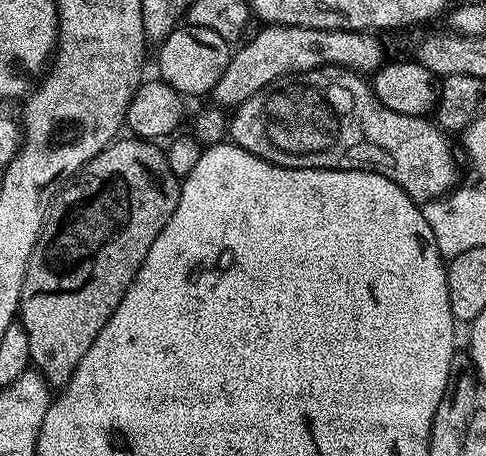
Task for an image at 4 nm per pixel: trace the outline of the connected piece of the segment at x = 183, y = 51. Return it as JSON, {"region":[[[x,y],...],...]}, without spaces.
{"region":[[[178,25],[156,50],[160,78],[167,85],[171,85],[171,89],[175,89],[182,97],[208,96],[219,77],[223,77],[223,69],[227,69],[231,43],[209,29]]]}

